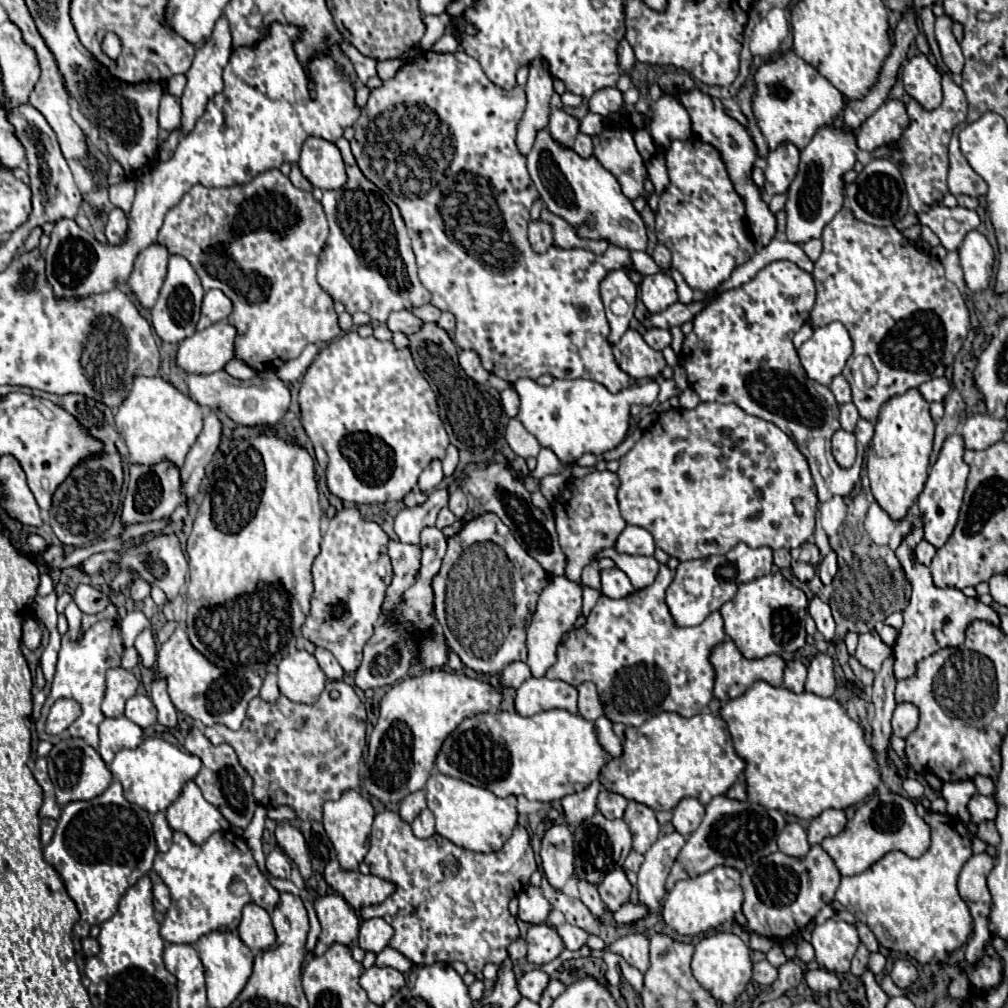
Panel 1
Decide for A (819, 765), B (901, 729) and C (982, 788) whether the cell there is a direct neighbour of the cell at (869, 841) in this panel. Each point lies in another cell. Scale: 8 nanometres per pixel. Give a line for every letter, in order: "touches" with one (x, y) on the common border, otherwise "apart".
A: touches (867, 798)
B: apart
C: apart

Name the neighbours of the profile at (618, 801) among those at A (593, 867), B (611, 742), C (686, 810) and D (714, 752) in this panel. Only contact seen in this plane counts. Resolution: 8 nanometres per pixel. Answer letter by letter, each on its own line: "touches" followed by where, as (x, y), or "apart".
A: touches (608, 817)
B: apart
C: apart
D: touches (615, 792)

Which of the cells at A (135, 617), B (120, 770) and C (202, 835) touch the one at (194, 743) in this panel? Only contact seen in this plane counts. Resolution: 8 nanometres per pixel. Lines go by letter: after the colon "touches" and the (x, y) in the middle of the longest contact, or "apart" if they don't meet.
A: apart
B: touches (197, 757)
C: touches (212, 803)

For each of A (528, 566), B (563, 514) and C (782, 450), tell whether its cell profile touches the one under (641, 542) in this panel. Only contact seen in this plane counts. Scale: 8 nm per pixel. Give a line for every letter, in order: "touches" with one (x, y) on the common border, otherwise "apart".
A: apart
B: touches (619, 535)
C: touches (646, 530)

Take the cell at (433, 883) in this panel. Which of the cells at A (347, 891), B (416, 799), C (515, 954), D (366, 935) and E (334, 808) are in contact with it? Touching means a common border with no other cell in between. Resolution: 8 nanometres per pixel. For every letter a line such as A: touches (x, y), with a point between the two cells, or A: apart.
A: touches (386, 897)
B: touches (402, 819)
C: touches (508, 945)
D: touches (385, 921)
E: touches (368, 837)

